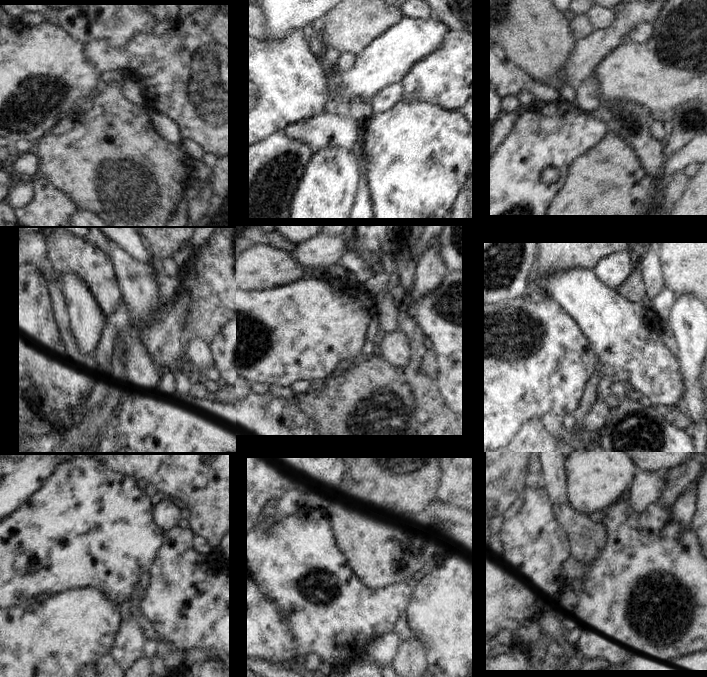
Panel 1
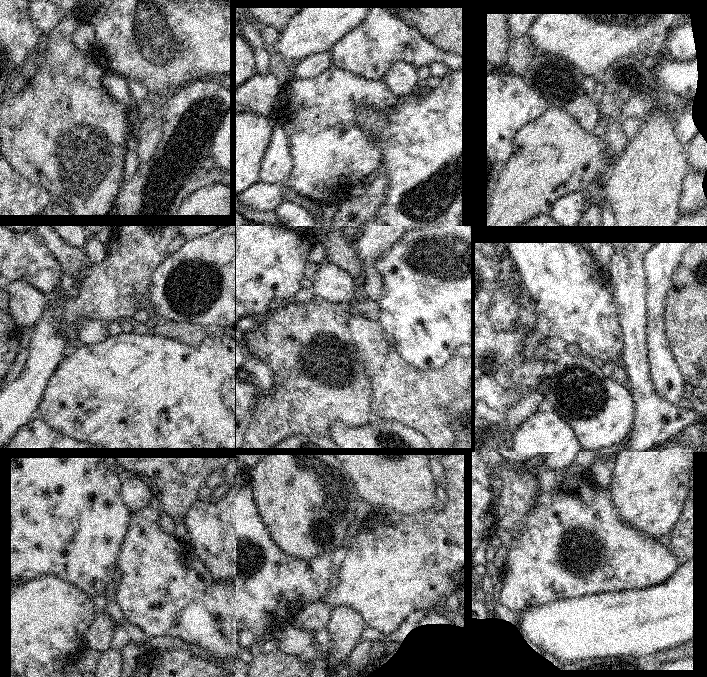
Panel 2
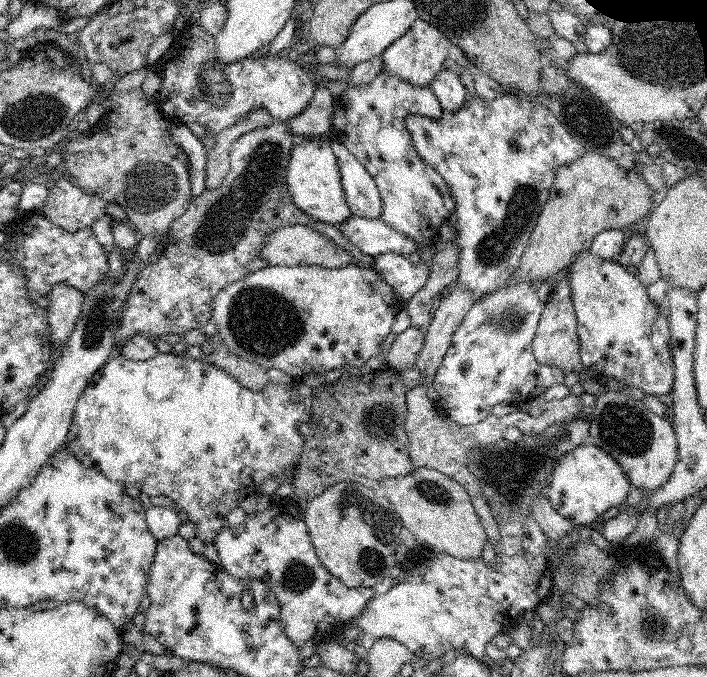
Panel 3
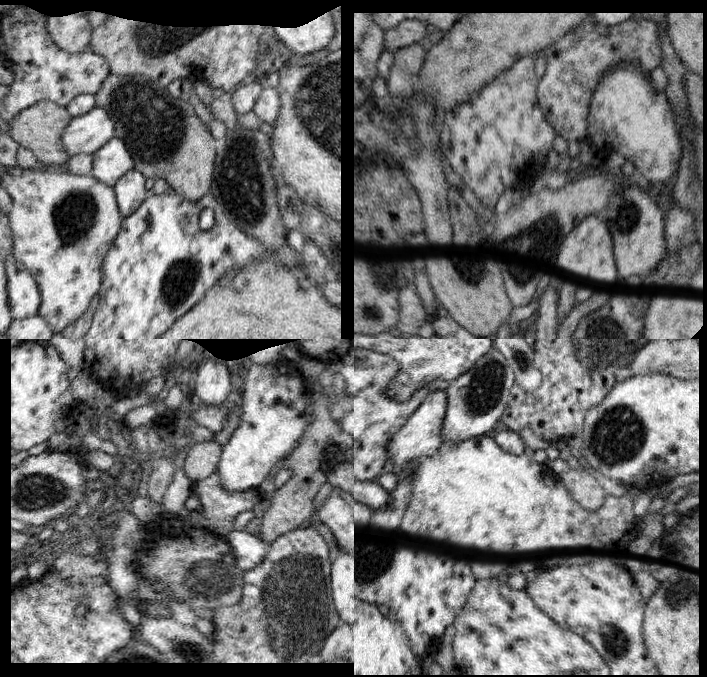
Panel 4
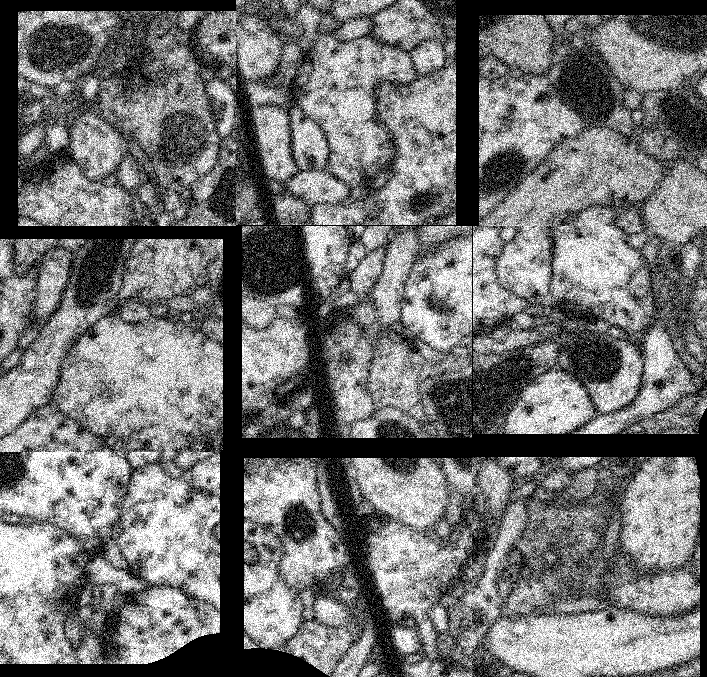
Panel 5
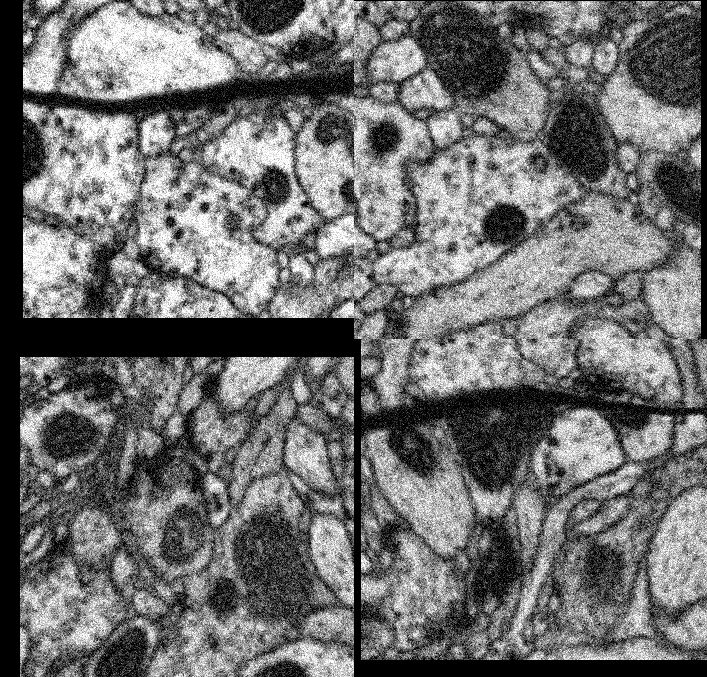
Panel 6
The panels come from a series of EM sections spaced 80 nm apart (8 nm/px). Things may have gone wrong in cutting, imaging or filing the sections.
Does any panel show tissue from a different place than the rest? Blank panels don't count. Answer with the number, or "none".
none

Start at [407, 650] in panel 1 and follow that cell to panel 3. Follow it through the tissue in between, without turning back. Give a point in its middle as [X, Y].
[387, 656]

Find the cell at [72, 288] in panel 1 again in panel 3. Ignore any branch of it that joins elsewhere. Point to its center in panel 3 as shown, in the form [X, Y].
[66, 304]

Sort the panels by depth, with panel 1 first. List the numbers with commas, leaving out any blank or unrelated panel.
1, 2, 3, 5, 6, 4

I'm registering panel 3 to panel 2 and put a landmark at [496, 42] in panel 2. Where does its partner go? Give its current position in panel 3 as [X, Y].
[523, 68]

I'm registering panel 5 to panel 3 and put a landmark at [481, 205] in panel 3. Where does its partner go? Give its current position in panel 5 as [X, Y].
[429, 160]

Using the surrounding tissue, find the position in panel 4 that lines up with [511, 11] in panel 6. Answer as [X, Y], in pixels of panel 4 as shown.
[183, 66]

